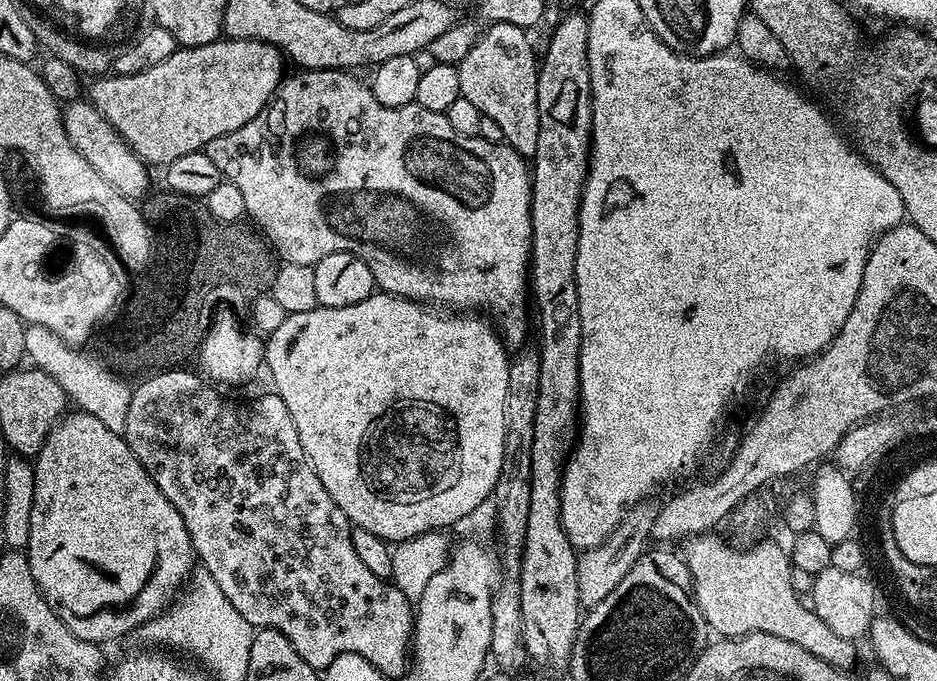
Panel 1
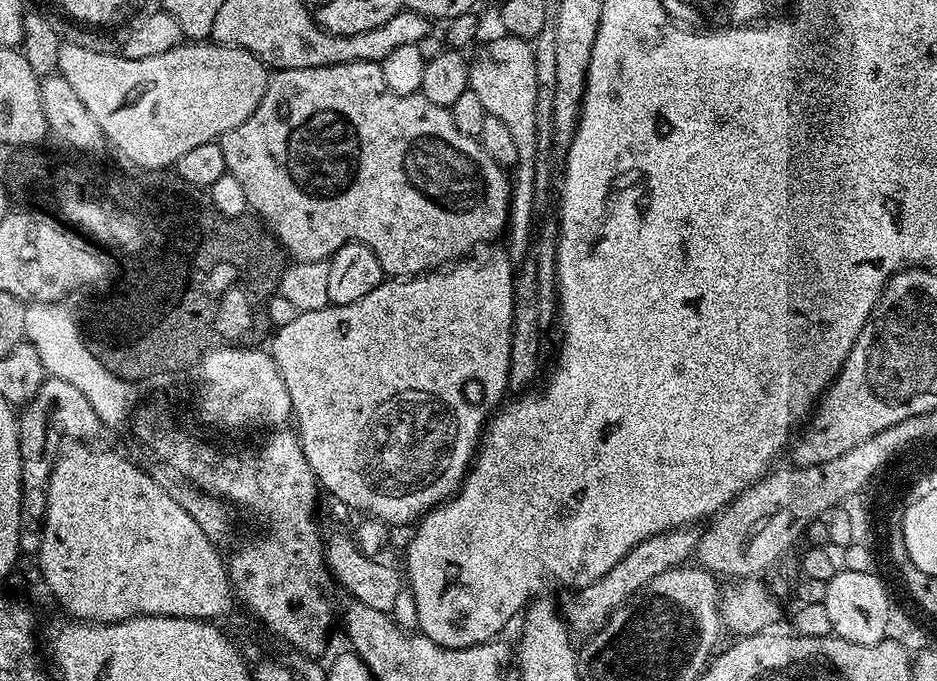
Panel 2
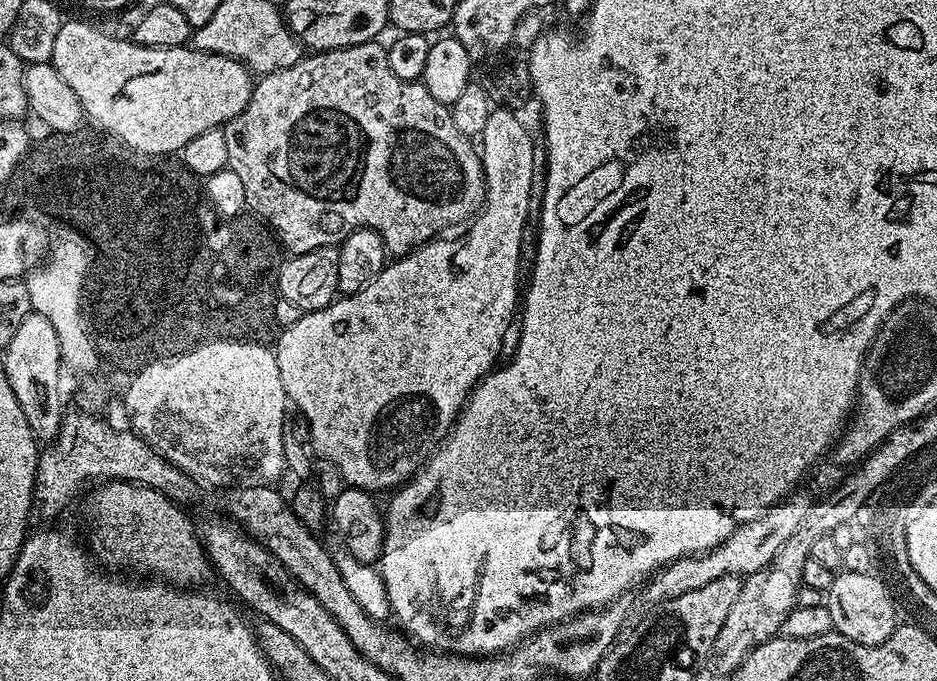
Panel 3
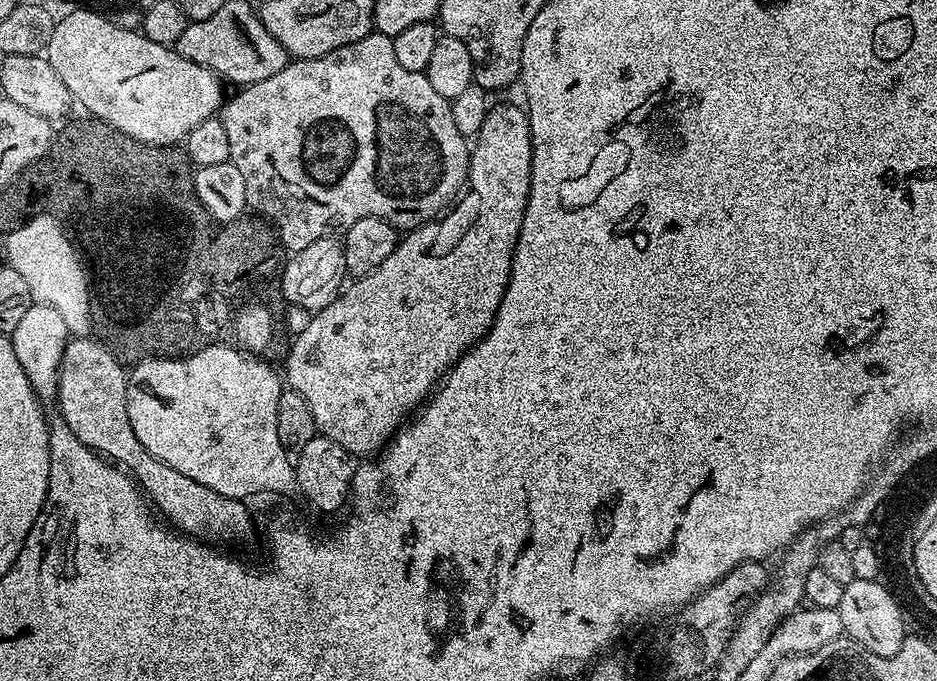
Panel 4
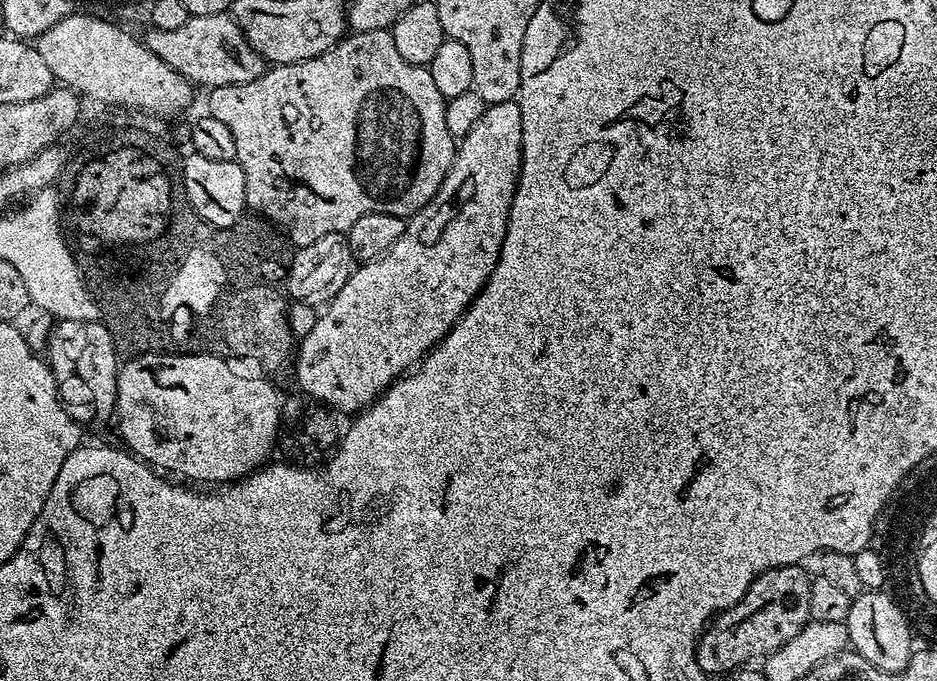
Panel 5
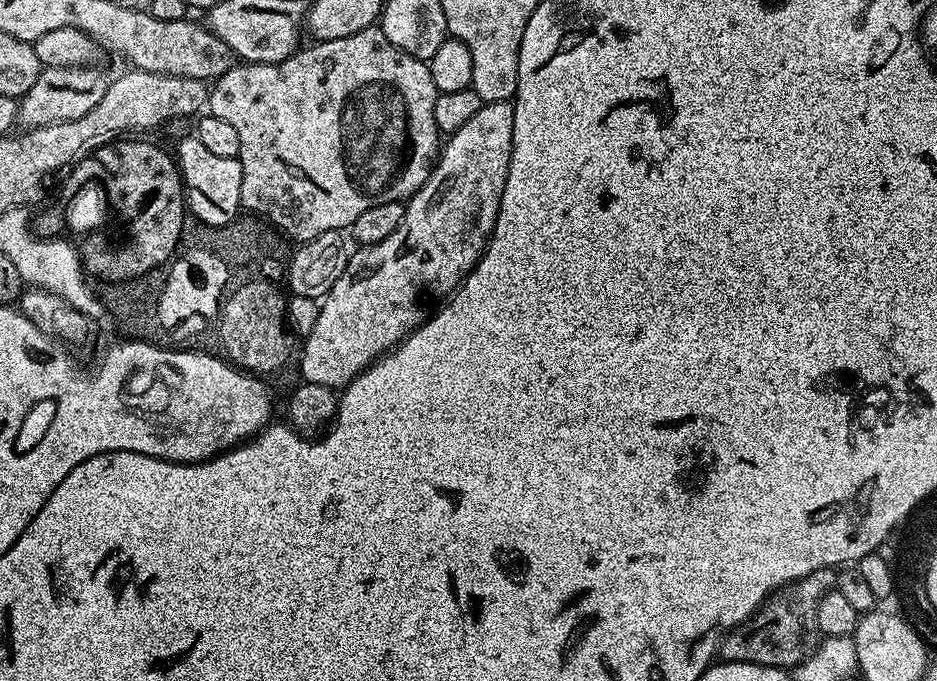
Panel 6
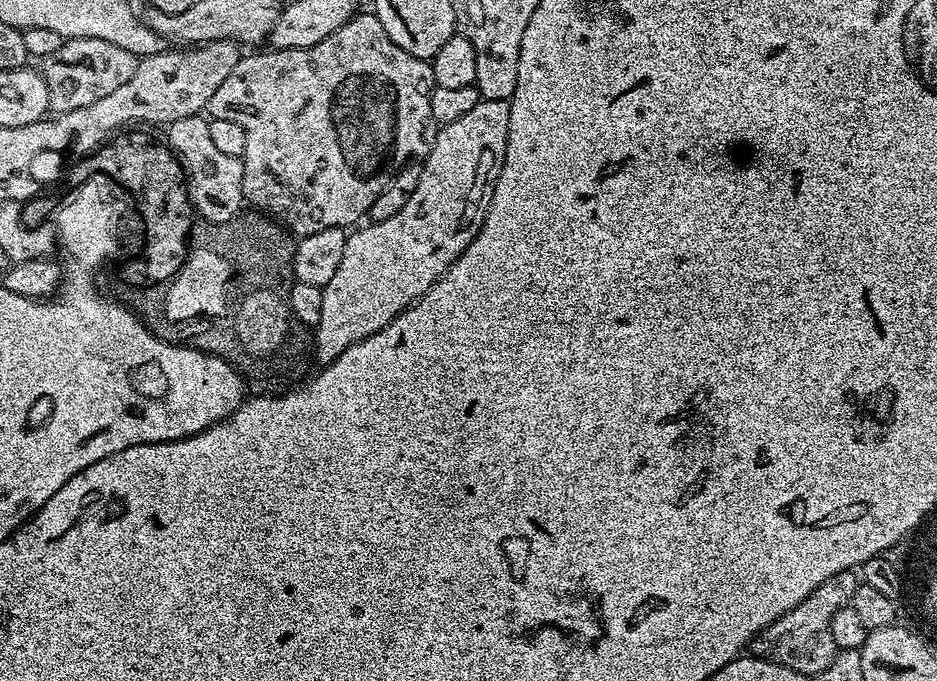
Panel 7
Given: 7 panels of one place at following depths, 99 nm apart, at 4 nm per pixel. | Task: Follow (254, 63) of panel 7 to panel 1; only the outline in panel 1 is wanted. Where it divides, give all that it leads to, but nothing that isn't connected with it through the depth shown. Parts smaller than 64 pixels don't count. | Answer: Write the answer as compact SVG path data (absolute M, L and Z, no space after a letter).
M313 68L311 70L300 70L295 74L297 76L289 75L287 79L281 83L268 107L254 118L250 118L250 122L246 122L246 126L242 126L238 130L230 130L230 134L222 134L218 138L214 138L202 150L210 158L210 162L214 162L214 166L218 166L221 177L230 182L234 182L234 186L238 186L239 192L242 193L242 198L246 201L246 210L248 211L247 219L255 225L260 235L268 241L273 253L275 253L283 263L297 264L298 266L315 266L322 258L326 258L326 254L334 254L335 252L349 252L355 256L360 256L362 262L366 262L370 274L374 274L374 282L379 291L386 292L390 296L400 296L404 300L415 300L416 303L421 306L441 304L441 306L436 306L444 310L480 310L476 308L485 308L485 310L489 312L487 315L490 317L491 323L494 325L500 339L504 342L505 349L519 349L521 345L525 343L525 341L523 342L524 335L528 332L528 316L524 313L524 296L526 300L526 293L530 288L530 257L532 254L532 223L530 222L532 182L530 179L530 168L525 158L520 156L508 143L483 140L480 135L463 136L462 134L458 134L458 130L454 130L454 126L450 126L448 117L443 112L426 110L426 106L415 102L407 104L406 106L398 106L397 108L382 106L382 102L378 102L378 98L374 98L371 87L369 87L365 81L363 84L363 82L356 77L359 75L353 74L351 71L338 68Z

